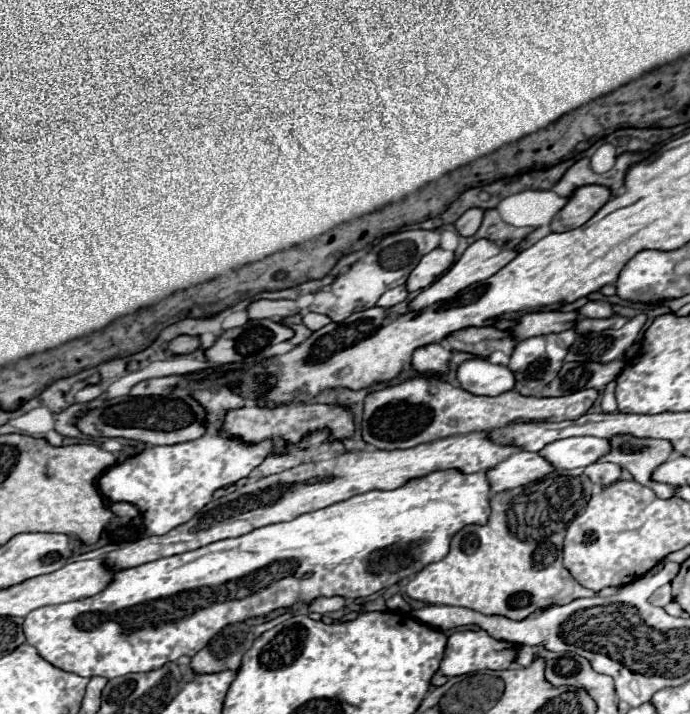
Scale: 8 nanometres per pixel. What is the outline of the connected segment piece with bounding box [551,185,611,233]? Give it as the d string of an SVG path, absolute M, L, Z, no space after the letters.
M603 185L579 187L569 197L569 203L551 221L551 231L561 233L585 225L609 199L611 199L611 191Z

